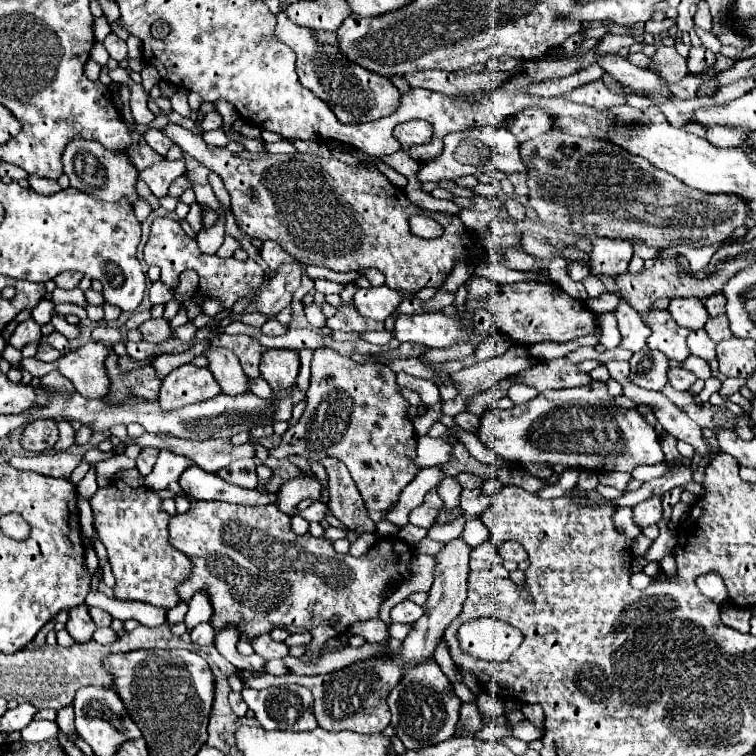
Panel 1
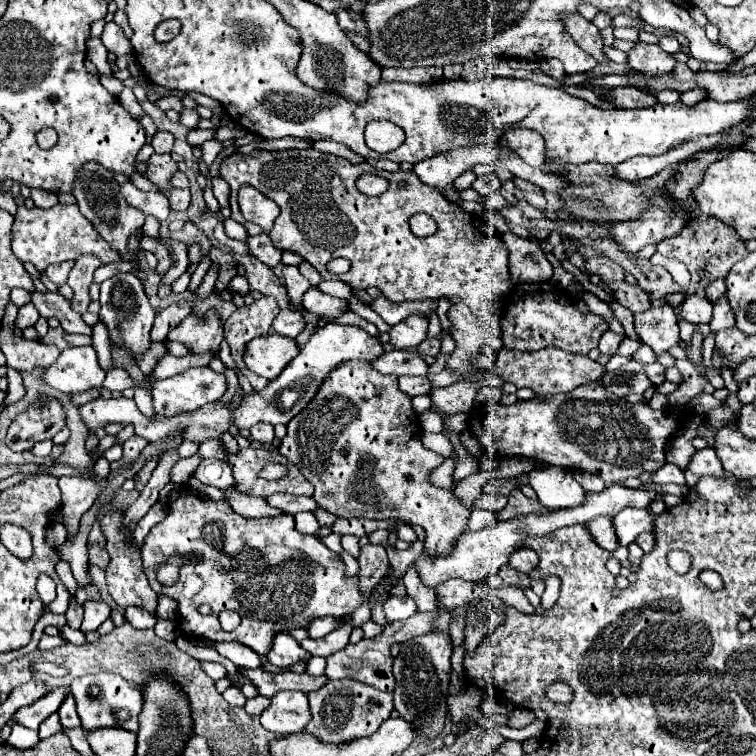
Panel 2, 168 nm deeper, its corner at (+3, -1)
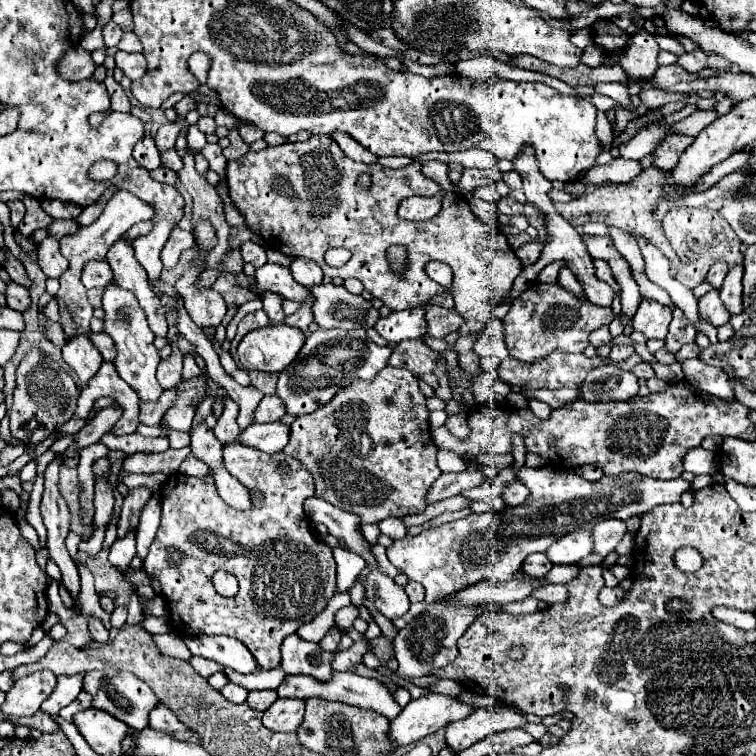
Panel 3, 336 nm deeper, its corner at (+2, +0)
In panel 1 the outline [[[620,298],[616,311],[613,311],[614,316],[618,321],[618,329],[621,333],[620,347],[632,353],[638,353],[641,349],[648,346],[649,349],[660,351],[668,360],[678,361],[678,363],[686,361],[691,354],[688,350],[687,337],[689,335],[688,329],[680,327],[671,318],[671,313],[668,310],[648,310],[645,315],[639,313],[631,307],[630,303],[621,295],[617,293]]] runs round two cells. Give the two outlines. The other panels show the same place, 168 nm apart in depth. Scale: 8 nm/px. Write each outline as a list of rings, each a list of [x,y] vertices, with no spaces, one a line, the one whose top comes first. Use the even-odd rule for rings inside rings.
[[[617,293],[617,297],[620,300],[613,313],[621,333],[620,347],[632,353],[638,353],[647,346],[648,337],[651,335],[650,327],[644,323],[644,315],[634,310],[623,295]]]
[[[648,310],[643,320],[651,330],[649,349],[660,351],[670,361],[680,363],[688,359],[691,353],[686,343],[690,330],[677,325],[668,310]]]

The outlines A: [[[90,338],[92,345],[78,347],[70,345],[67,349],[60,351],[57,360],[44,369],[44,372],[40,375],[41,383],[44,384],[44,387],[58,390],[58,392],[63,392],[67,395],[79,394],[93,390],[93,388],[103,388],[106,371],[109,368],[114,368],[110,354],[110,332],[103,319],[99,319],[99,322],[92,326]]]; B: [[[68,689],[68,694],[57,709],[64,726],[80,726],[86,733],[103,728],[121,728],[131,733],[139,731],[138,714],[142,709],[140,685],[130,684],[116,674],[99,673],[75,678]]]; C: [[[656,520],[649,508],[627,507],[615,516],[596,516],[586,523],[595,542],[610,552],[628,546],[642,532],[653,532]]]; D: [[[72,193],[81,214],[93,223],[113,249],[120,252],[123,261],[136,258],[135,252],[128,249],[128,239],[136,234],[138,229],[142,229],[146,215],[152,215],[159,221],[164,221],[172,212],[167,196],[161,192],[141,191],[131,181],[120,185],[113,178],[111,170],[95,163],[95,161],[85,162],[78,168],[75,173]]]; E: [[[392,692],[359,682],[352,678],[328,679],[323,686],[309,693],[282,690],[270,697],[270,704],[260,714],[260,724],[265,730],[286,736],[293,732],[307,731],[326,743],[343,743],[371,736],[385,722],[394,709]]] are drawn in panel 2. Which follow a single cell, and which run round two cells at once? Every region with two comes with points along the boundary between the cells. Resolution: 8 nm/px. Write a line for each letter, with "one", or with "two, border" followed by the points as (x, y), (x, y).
A: two, border (92, 345), (96, 352), (98, 363), (105, 371)
B: two, border (69, 692), (75, 702), (75, 711), (79, 718), (79, 725)
C: two, border (612, 516), (614, 531), (617, 534), (619, 545)
D: two, border (121, 185), (119, 189), (124, 199), (146, 214)
E: two, border (308, 693), (307, 700), (311, 717), (304, 730)

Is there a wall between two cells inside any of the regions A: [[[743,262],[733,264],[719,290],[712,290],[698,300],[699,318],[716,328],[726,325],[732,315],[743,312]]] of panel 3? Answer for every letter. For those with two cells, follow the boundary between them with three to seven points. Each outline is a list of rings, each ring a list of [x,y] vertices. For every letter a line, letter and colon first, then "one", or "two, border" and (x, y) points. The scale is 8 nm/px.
A: two, border (719, 290), (720, 300), (732, 314)

